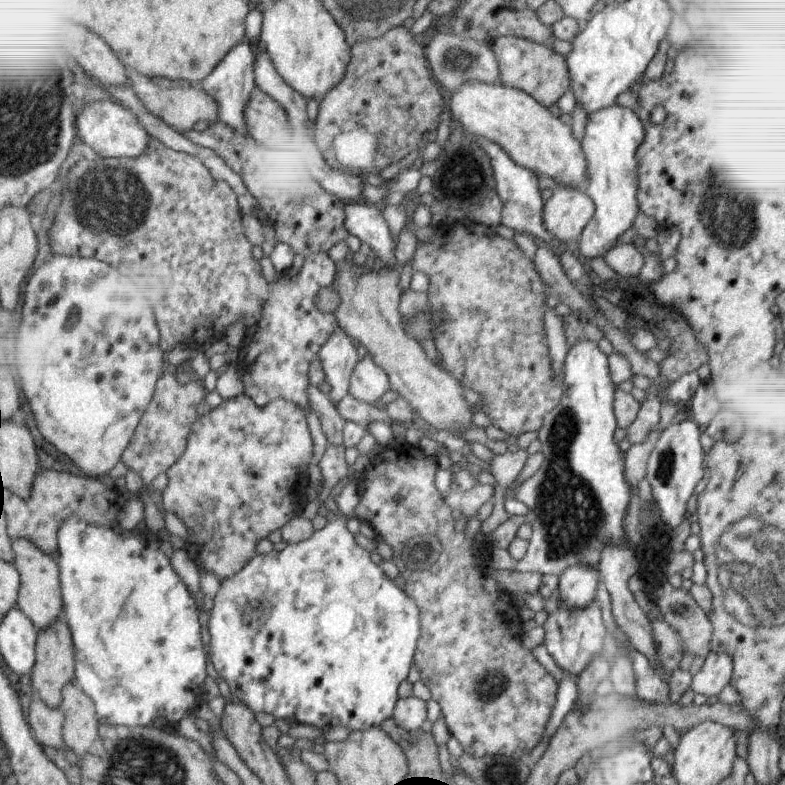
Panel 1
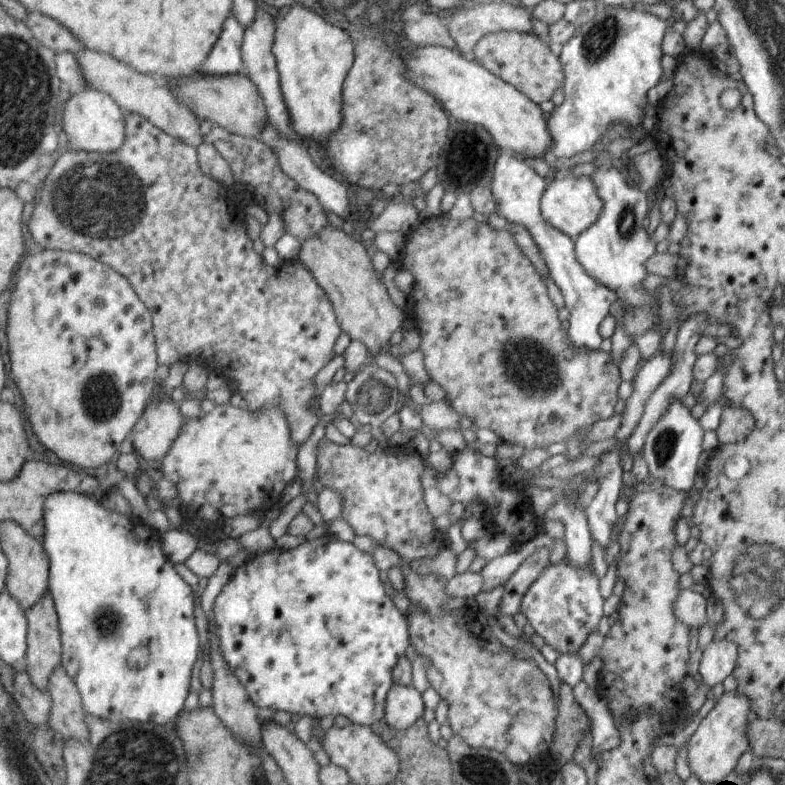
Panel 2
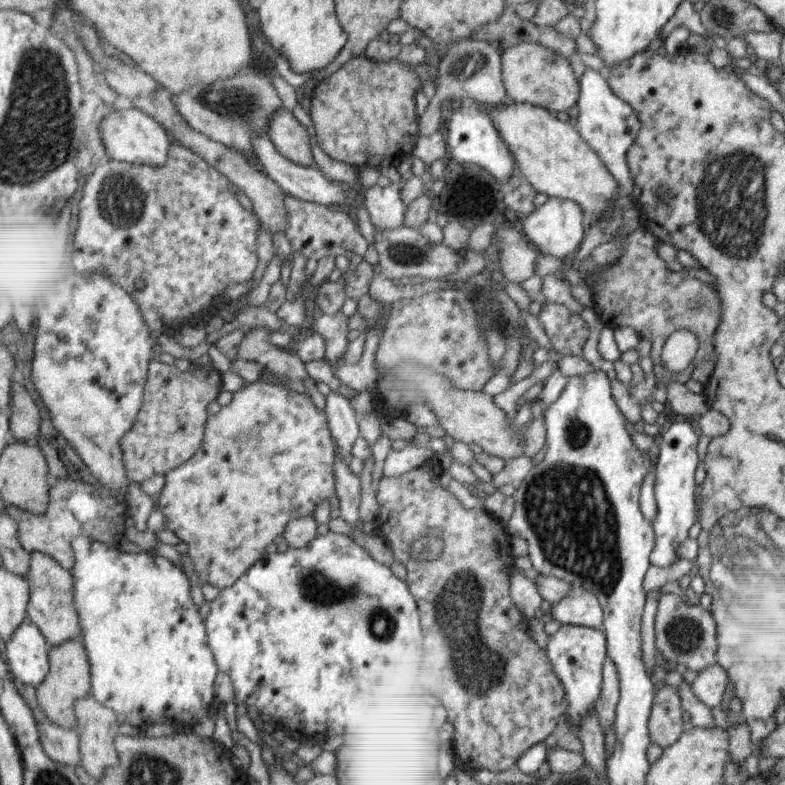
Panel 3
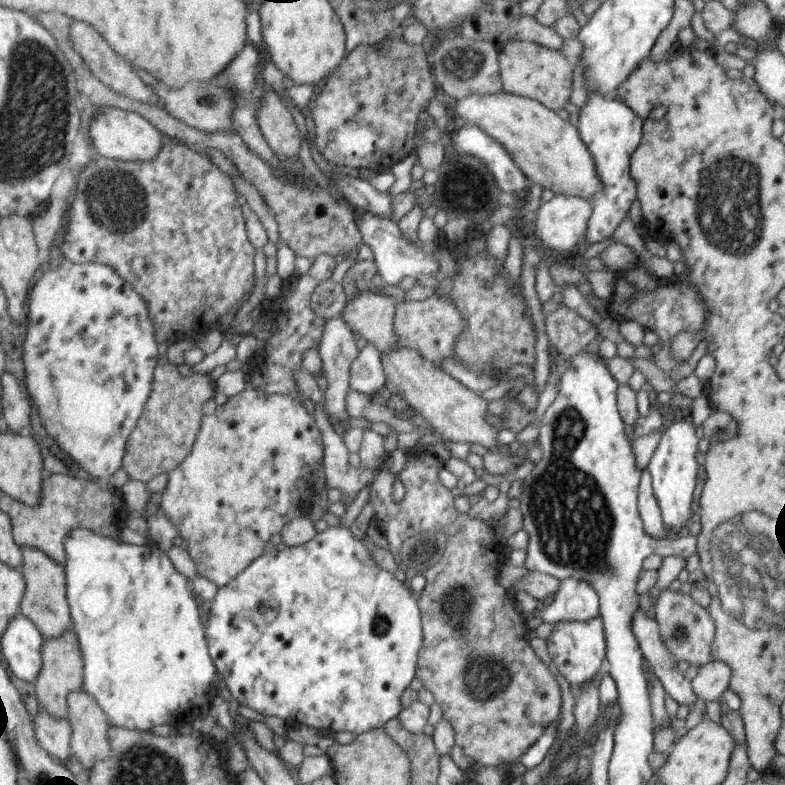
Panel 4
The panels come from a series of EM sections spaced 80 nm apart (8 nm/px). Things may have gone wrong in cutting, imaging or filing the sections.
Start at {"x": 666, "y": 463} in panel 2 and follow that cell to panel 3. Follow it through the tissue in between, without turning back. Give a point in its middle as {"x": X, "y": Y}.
{"x": 674, "y": 491}

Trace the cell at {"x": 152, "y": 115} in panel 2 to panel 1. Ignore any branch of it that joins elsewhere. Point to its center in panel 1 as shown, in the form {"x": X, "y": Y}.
{"x": 181, "y": 108}

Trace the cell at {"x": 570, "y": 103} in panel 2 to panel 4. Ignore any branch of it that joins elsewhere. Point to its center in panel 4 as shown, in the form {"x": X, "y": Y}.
{"x": 619, "y": 35}

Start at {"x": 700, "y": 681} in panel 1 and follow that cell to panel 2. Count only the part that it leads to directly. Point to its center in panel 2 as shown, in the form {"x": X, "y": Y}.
{"x": 718, "y": 659}

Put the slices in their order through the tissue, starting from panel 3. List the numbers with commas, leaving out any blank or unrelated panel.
3, 4, 1, 2

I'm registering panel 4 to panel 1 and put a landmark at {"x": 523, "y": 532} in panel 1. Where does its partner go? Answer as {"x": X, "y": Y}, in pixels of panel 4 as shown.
{"x": 523, "y": 532}

